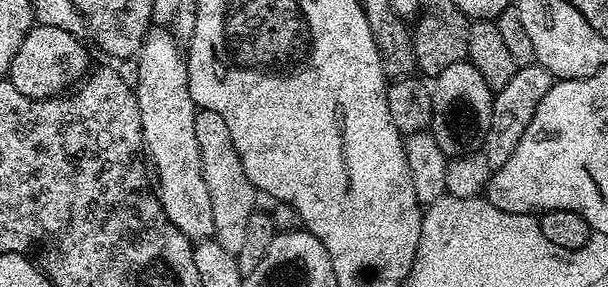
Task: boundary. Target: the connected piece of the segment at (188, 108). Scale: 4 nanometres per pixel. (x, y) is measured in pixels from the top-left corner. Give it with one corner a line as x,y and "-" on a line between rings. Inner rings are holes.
152,25
137,55
139,83
136,81
133,89
141,112
145,154
157,183
159,202
168,220
192,243
198,244
214,235
215,225
213,204
209,204
209,184
205,184
203,175
201,148
197,148
197,107
193,96
189,96
187,60
179,42
170,30

